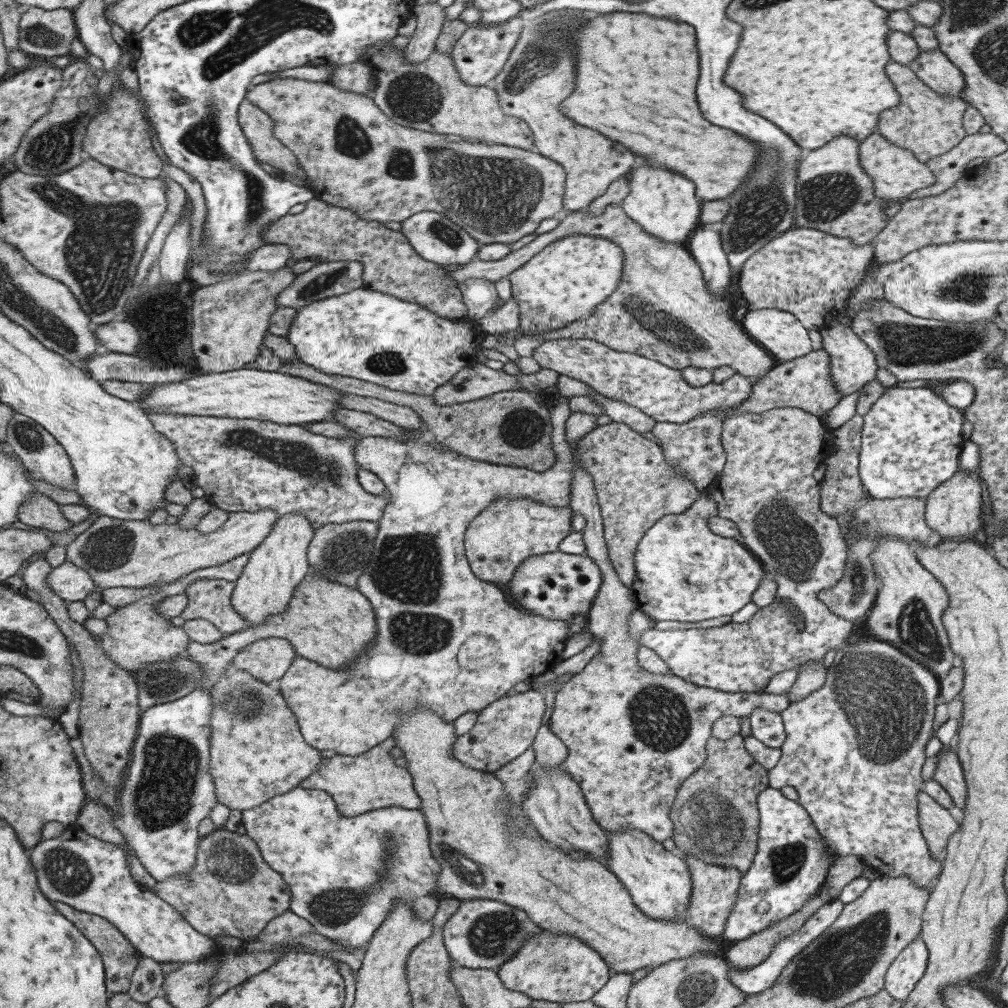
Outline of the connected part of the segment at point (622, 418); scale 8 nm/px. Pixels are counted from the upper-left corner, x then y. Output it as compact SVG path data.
M594 392L589 397L602 406L603 414L609 416L612 421L626 424L631 430L641 434L653 428L654 420L634 406L601 396L598 392Z

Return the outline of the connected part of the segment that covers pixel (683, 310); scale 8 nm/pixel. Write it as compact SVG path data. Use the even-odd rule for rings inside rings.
M608 204L607 206L604 206L604 209L598 215L592 215L592 214L589 214L589 213L582 213L581 211L580 212L578 212L578 211L568 211L568 212L564 213L563 215L561 215L559 217L559 221L557 223L557 226L555 228L553 228L553 230L550 230L549 232L544 232L543 234L538 234L531 242L528 242L527 244L525 244L525 246L522 246L522 248L519 248L519 250L513 250L513 251L509 252L509 254L507 256L505 256L505 258L497 259L496 261L482 261L482 260L479 260L479 259L471 260L468 263L463 264L463 266L460 269L455 269L455 271L449 271L448 274L446 274L446 275L450 278L450 281L454 282L455 286L458 286L458 284L462 280L465 280L466 278L475 278L475 277L480 278L480 279L485 279L485 280L488 280L489 282L494 283L496 280L499 280L499 278L507 277L510 272L513 272L516 268L519 268L521 265L524 265L529 259L531 259L532 257L535 257L535 255L537 255L541 250L545 249L545 246L547 246L548 244L551 244L552 242L555 242L556 240L559 240L560 238L565 238L566 236L571 236L572 234L582 234L583 236L599 236L601 238L606 238L607 240L610 240L611 242L613 242L613 244L617 244L617 247L619 247L619 249L621 249L621 253L623 253L621 276L619 277L619 282L617 283L617 288L613 289L613 292L609 295L609 298L606 298L603 302L600 302L594 308L594 312L591 314L591 317L589 319L584 319L584 320L579 319L578 321L573 321L573 322L568 323L563 328L558 328L557 330L552 330L552 331L549 331L549 332L543 332L542 334L539 334L539 335L534 335L534 333L531 333L532 338L537 339L537 337L539 337L539 339L541 339L541 342L546 342L546 341L550 341L550 340L557 340L559 338L563 338L563 339L565 339L565 338L573 338L573 339L575 339L575 338L586 338L587 340L594 340L595 342L598 342L599 344L602 344L603 346L606 346L607 348L610 348L611 350L614 350L615 352L631 353L631 354L642 356L643 358L646 358L646 359L653 359L655 362L660 362L663 366L668 366L669 368L673 368L675 370L680 370L680 371L684 368L687 368L688 366L701 367L701 368L705 368L705 369L709 369L709 370L712 370L714 368L719 368L720 366L728 366L728 367L731 367L737 374L744 376L747 380L749 380L749 382L751 382L751 384L753 384L757 379L760 379L770 368L773 368L775 366L775 364L777 364L776 360L771 355L769 355L767 351L765 351L759 345L757 345L746 334L746 332L742 329L742 326L740 325L739 321L737 321L733 318L733 315L732 315L733 313L731 312L732 304L730 303L729 299L727 299L727 297L724 298L724 295L727 295L727 293L722 294L722 296L714 296L714 294L710 294L710 292L708 292L708 290L706 289L705 283L703 282L701 269L697 266L697 263L695 262L695 260L693 260L693 257L691 257L690 254L687 252L684 245L678 244L678 243L673 243L673 242L663 242L662 240L658 240L658 238L655 238L654 236L647 234L638 224L635 224L635 222L633 222L628 216L626 216L626 214L623 212L623 209L619 205Z

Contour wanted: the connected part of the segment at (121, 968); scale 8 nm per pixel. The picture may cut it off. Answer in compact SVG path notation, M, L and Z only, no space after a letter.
M55 902L55 906L57 906L57 910L61 910L61 914L64 914L69 920L73 921L76 927L81 929L83 934L91 939L93 946L96 946L97 950L100 951L106 968L108 990L111 993L117 994L127 993L129 990L130 978L140 958L140 955L135 952L135 948L129 944L127 936L121 934L117 926L102 916L77 910L74 906L69 906L69 904L65 904L64 902Z

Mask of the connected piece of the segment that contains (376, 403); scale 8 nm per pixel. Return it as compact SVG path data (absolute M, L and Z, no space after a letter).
M347 393L342 394L340 406L345 409L372 414L403 429L423 430L423 422L418 417L418 414L406 406L383 402L383 400L377 400L373 397Z

